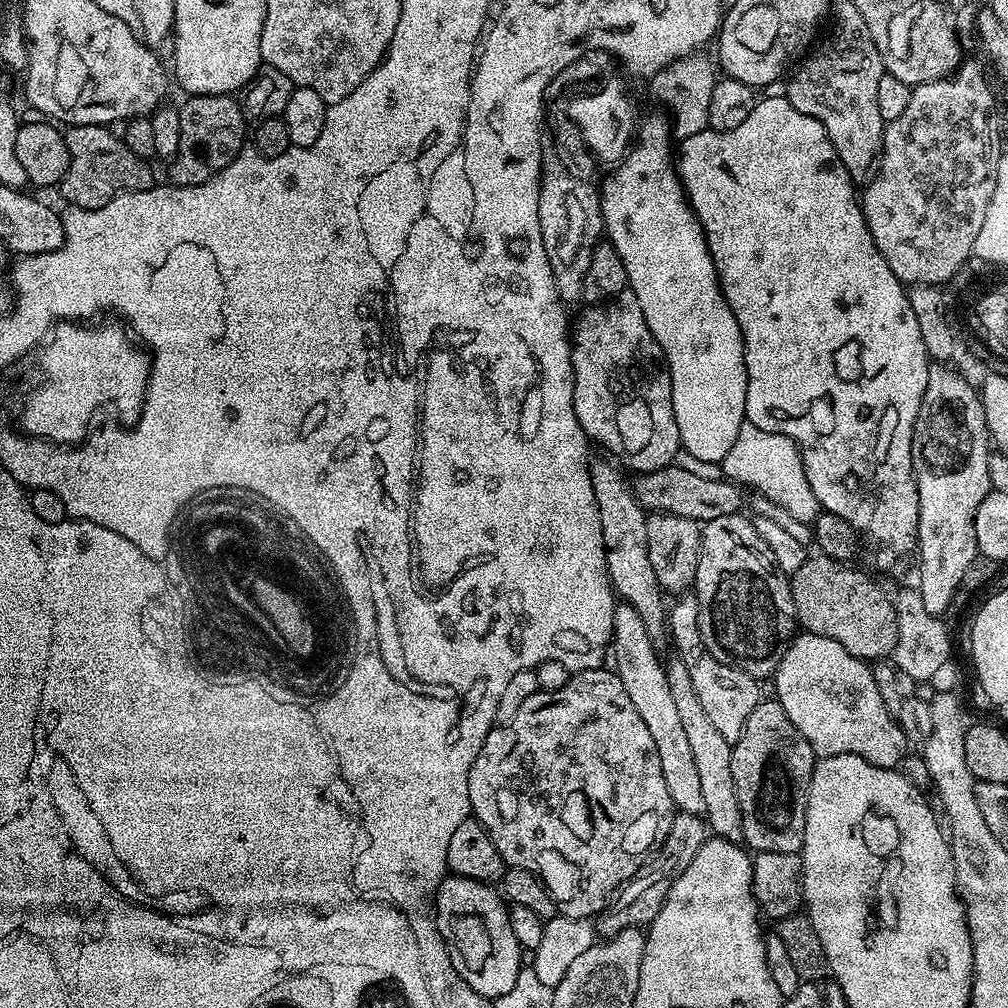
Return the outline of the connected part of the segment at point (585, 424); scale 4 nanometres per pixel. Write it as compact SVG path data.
M625 290L605 303L594 304L583 310L585 312L577 320L575 317L574 327L570 332L574 414L582 430L589 441L596 443L597 440L606 451L617 452L621 460L619 463L625 469L633 468L633 473L667 468L682 451L678 422L674 422L672 383L668 366L664 362L664 351L650 334L646 318L642 318L642 306L638 306L638 298Z

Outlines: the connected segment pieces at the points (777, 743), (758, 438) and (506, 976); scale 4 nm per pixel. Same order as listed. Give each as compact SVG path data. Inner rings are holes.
M764 698L754 706L742 734L732 744L730 758L738 810L742 814L740 834L753 853L799 853L803 848L810 778L817 759L810 742L786 718L779 700Z
M745 422L738 430L738 438L734 438L734 446L730 446L730 454L726 454L722 472L733 484L749 484L750 489L778 503L794 518L812 522L821 511L820 504L814 498L814 490L810 490L810 482L806 482L800 447L786 434L758 430L758 426Z
M445 875L436 888L436 925L446 942L454 970L478 994L495 998L514 987L521 969L521 947L518 938L514 938L514 930L510 930L508 904L492 884Z

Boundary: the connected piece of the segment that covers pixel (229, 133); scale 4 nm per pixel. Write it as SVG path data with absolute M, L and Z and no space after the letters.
M200 95L187 97L184 104L179 105L179 122L181 123L181 141L178 154L171 159L169 180L175 187L185 188L190 185L205 184L212 176L225 168L245 145L244 123L246 117L239 101L231 95Z

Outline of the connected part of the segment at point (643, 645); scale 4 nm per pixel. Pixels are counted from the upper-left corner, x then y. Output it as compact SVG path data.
M625 602L617 603L614 609L612 643L610 645L610 660L616 663L614 665L616 676L622 682L630 702L634 702L634 710L638 710L642 722L646 722L646 727L650 729L650 735L654 738L654 746L658 749L658 763L662 766L662 778L666 778L666 790L670 790L673 805L681 812L703 817L706 801L702 798L702 785L698 779L698 769L694 767L694 758L682 727L682 721L678 715L678 709L674 707L674 698L670 695L668 673L665 665L662 662L660 664L653 646L655 646L654 640L647 634L646 625L638 613Z

